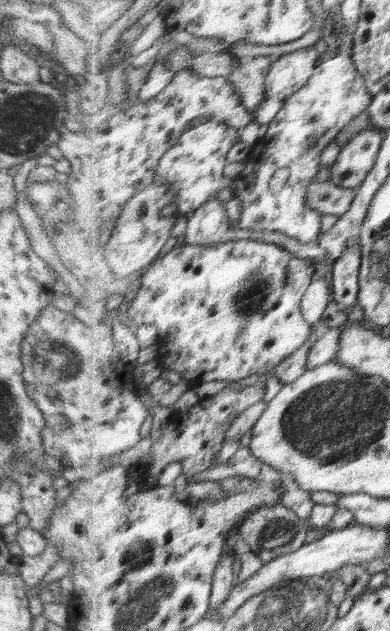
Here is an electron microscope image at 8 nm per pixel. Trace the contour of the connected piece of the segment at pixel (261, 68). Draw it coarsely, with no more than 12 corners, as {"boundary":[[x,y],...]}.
{"boundary":[[274,56],[240,59],[230,76],[251,113],[267,95]]}

